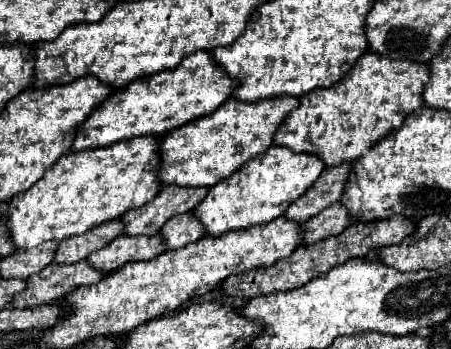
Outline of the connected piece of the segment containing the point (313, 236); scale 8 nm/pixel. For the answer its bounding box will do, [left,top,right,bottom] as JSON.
[301,202,351,244]

